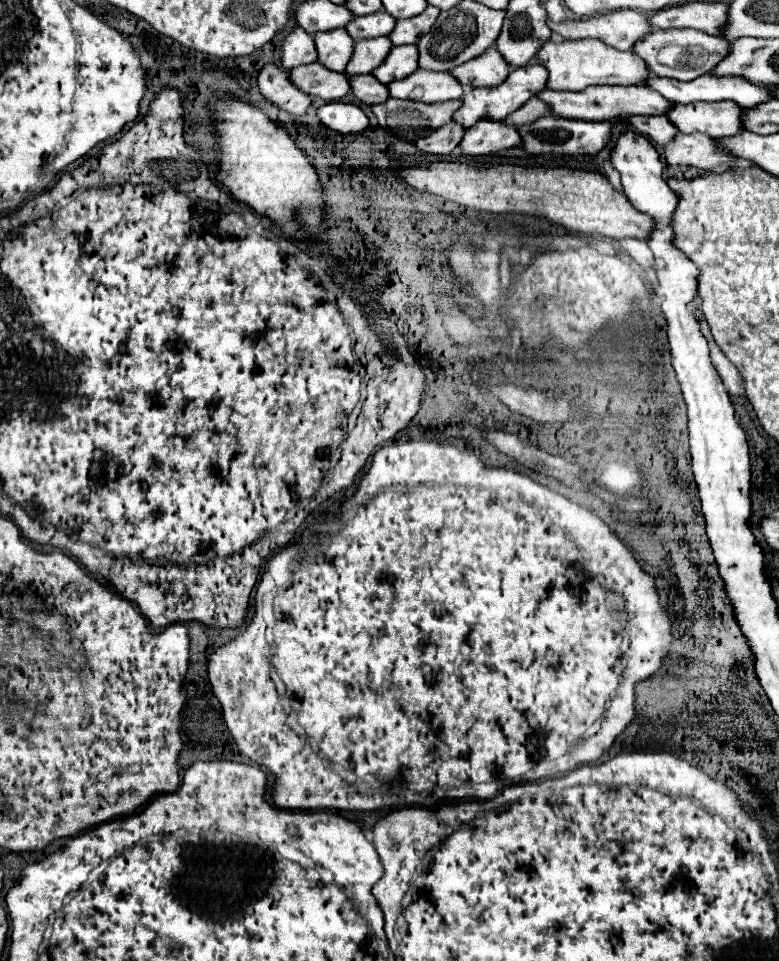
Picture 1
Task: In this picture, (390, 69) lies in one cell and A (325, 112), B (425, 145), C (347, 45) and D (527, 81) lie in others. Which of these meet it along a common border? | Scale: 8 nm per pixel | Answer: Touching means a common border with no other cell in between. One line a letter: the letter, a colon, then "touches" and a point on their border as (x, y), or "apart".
A: apart
B: apart
C: apart
D: apart

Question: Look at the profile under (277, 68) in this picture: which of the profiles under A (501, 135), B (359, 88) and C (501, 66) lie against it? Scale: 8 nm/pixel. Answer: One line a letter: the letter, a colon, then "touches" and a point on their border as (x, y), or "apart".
A: apart
B: apart
C: apart

